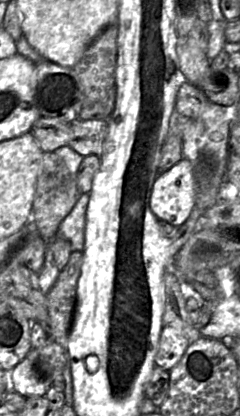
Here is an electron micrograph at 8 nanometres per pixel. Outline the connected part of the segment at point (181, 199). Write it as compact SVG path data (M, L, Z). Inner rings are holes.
M182 159L170 170L158 174L155 179L150 196L150 209L160 222L172 226L183 225L195 206L194 177L190 161Z

